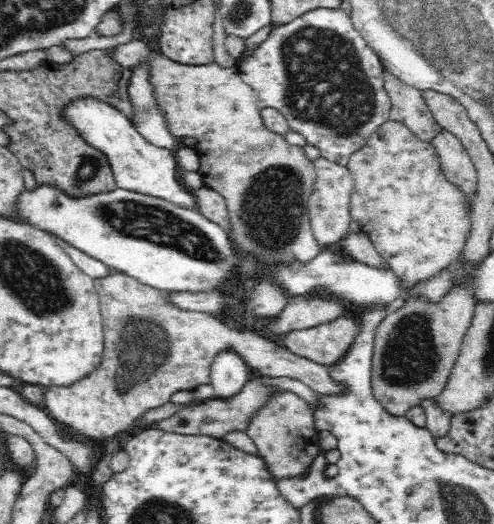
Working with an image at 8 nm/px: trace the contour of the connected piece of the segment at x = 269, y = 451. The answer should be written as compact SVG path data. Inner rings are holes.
M268 390L265 400L251 413L244 431L252 438L267 470L276 481L304 478L312 469L314 459L322 452L314 412L292 391Z

